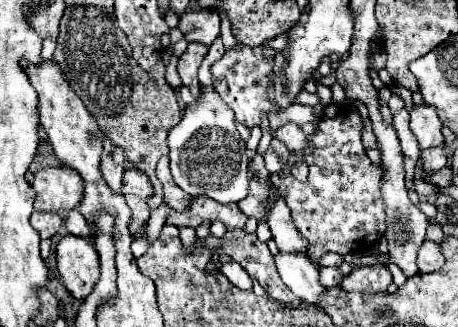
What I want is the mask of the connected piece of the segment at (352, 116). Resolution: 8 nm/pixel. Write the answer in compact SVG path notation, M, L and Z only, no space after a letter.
M343 109L335 117L323 117L315 135L309 135L307 147L299 157L309 165L305 181L291 181L291 171L279 171L271 177L279 195L291 209L299 233L309 241L309 257L317 263L325 253L369 251L387 229L381 197L381 165L373 165L361 143L363 121L355 109Z

